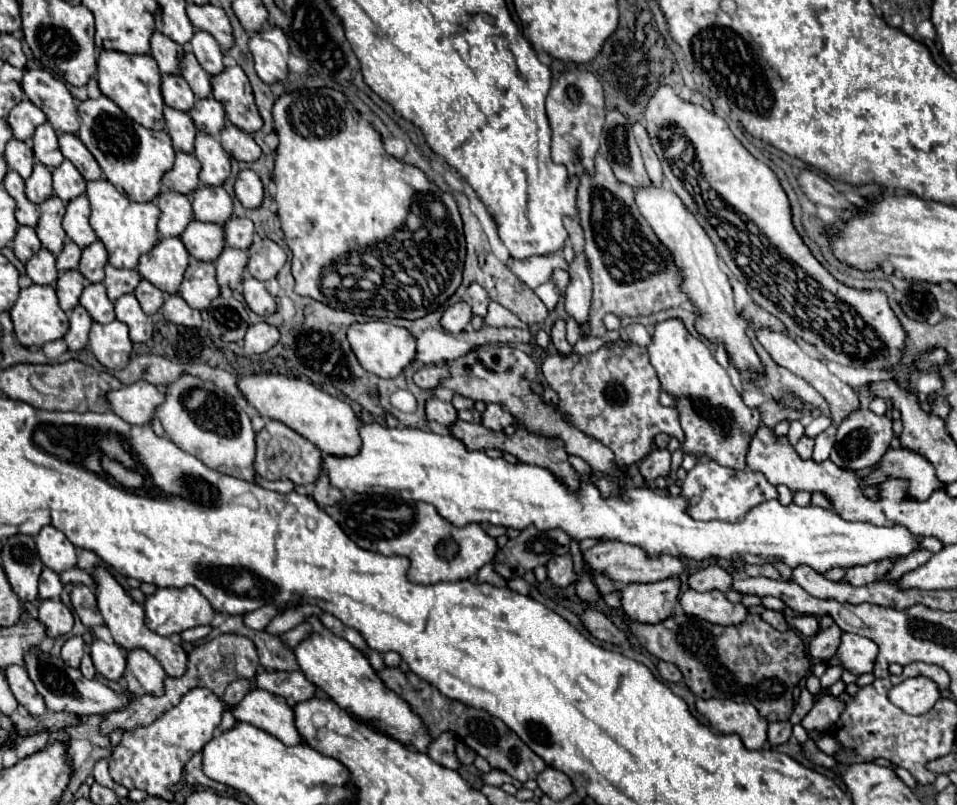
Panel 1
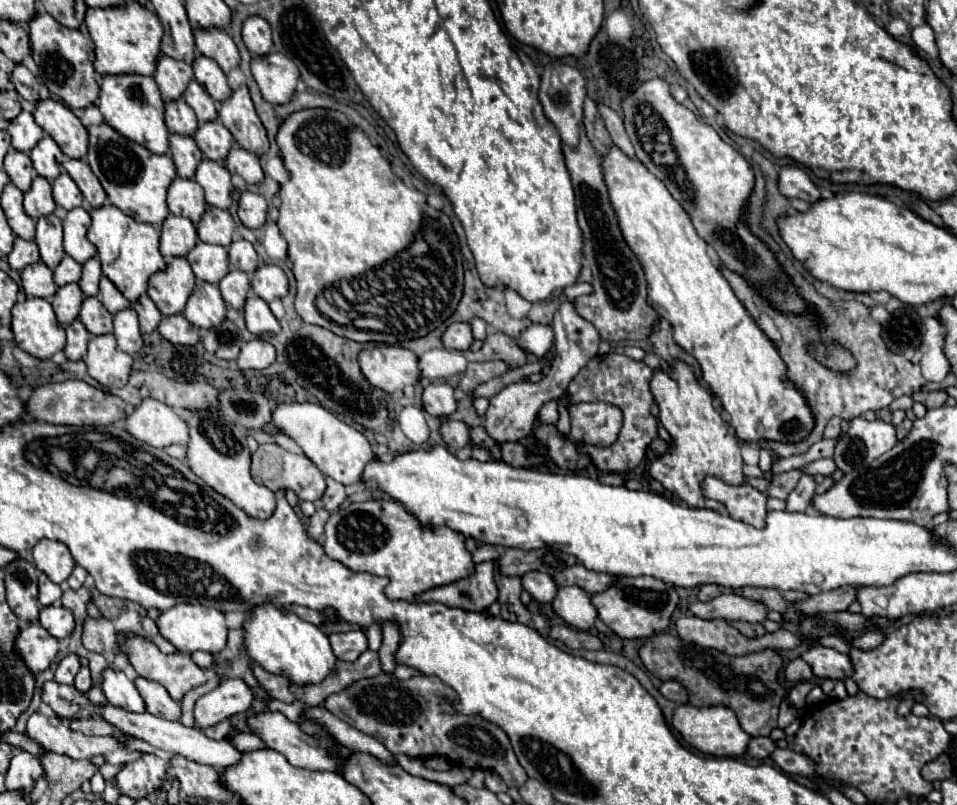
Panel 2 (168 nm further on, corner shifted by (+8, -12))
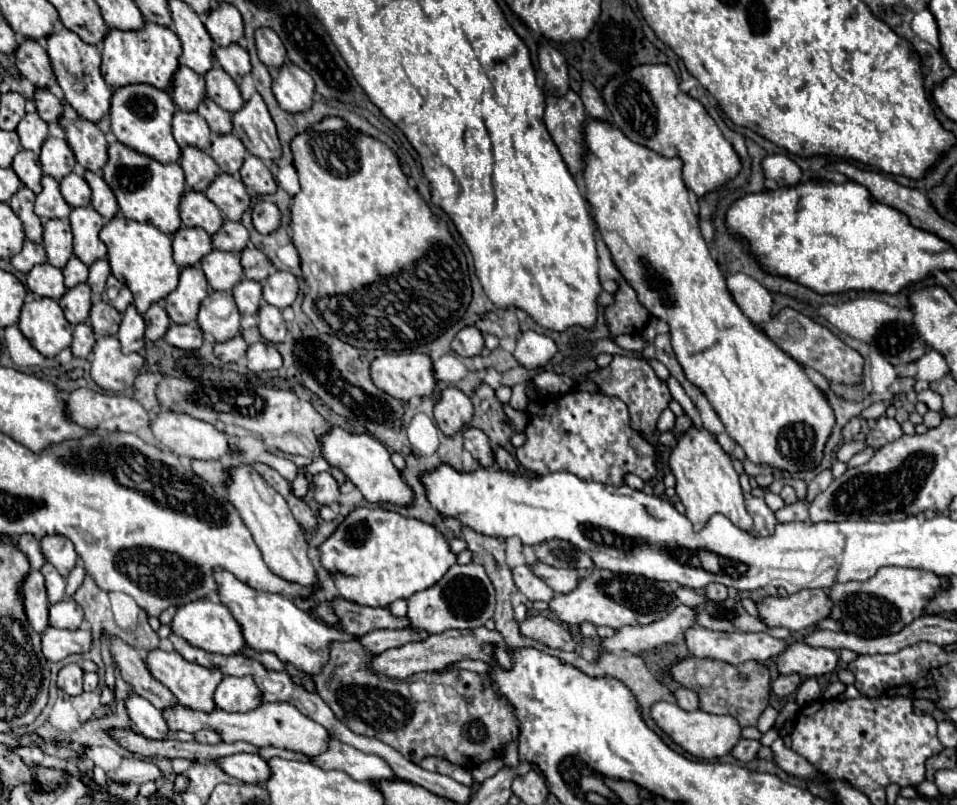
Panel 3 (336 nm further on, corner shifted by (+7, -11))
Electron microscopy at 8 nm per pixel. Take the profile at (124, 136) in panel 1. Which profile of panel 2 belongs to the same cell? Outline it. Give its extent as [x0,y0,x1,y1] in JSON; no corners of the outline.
[87,123,177,225]

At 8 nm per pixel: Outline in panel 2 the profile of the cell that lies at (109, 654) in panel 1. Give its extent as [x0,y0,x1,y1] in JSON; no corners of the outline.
[103,669,145,713]

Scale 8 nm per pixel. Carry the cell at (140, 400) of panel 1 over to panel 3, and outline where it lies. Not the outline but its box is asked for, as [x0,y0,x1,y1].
[150,410,230,460]

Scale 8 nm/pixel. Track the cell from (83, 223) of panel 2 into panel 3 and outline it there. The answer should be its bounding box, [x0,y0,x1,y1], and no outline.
[70,208,106,266]

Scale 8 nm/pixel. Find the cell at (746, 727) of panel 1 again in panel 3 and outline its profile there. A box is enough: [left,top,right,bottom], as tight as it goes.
[652,702,742,760]

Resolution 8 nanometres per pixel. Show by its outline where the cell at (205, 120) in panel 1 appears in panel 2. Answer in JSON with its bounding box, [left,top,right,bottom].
[193,121,233,161]

